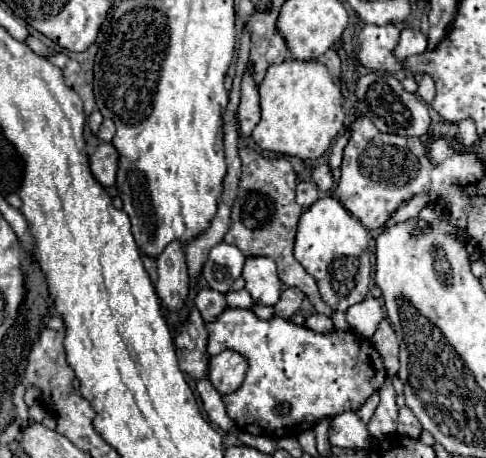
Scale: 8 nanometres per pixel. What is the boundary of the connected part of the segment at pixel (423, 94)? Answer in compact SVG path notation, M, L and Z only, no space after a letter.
M421 77L421 79L419 79L417 95L419 95L421 99L425 99L427 103L431 103L431 101L433 101L433 97L435 97L435 85L433 85L431 77Z

